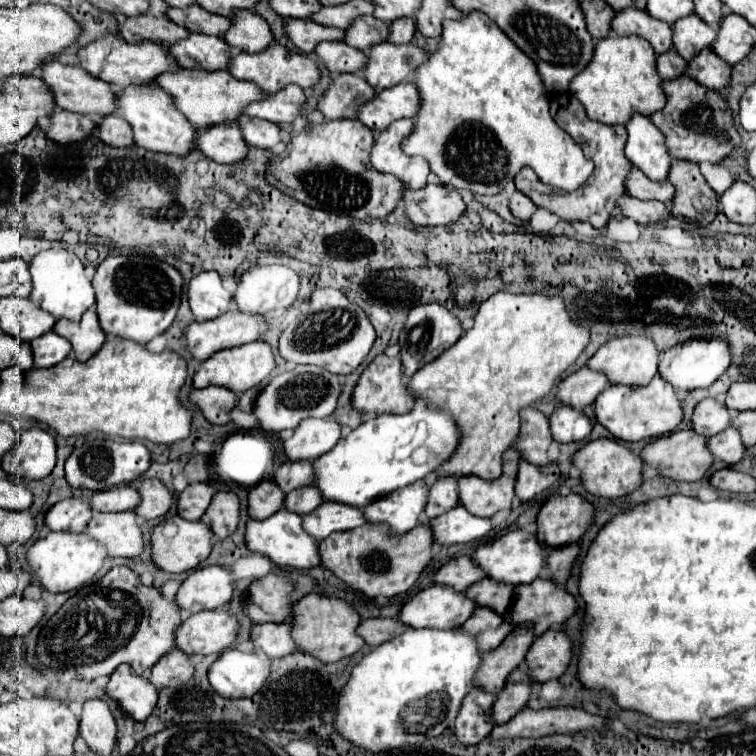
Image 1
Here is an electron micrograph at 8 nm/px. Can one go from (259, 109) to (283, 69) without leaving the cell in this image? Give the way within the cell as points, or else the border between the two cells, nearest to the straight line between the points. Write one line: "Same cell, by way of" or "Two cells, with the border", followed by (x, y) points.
Two cells, with the border (265, 94), (273, 94), (288, 84), (298, 85), (307, 91)

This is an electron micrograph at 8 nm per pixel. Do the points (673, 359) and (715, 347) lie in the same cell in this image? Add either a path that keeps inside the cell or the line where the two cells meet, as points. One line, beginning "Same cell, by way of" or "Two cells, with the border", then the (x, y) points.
Same cell, by way of (676, 362)

